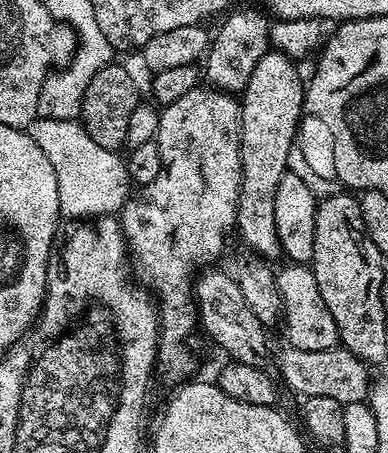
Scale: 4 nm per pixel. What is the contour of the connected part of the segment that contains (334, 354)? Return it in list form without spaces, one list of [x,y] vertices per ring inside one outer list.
[[[283,346],[282,356],[278,359],[281,382],[291,387],[298,397],[332,397],[343,406],[363,402],[369,396],[369,368],[362,360],[341,346],[332,349],[296,349]]]

